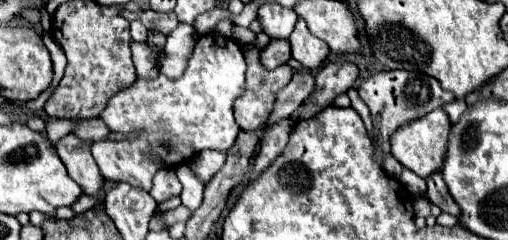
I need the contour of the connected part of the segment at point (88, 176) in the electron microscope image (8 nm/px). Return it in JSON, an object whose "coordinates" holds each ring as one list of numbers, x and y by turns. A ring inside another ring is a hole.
{"coordinates":[[70,132,58,140,56,152,68,168,68,174,82,186,84,194,96,196,104,184,104,178,100,176,100,170,96,168,96,162,92,160,92,154,84,140]]}

